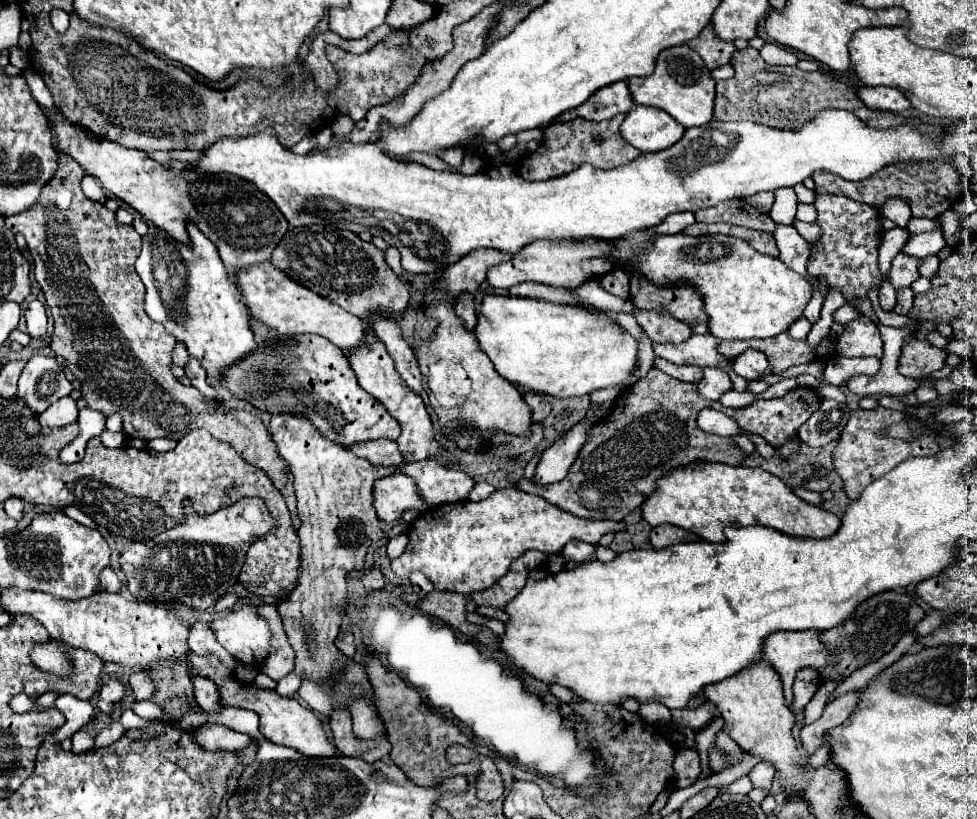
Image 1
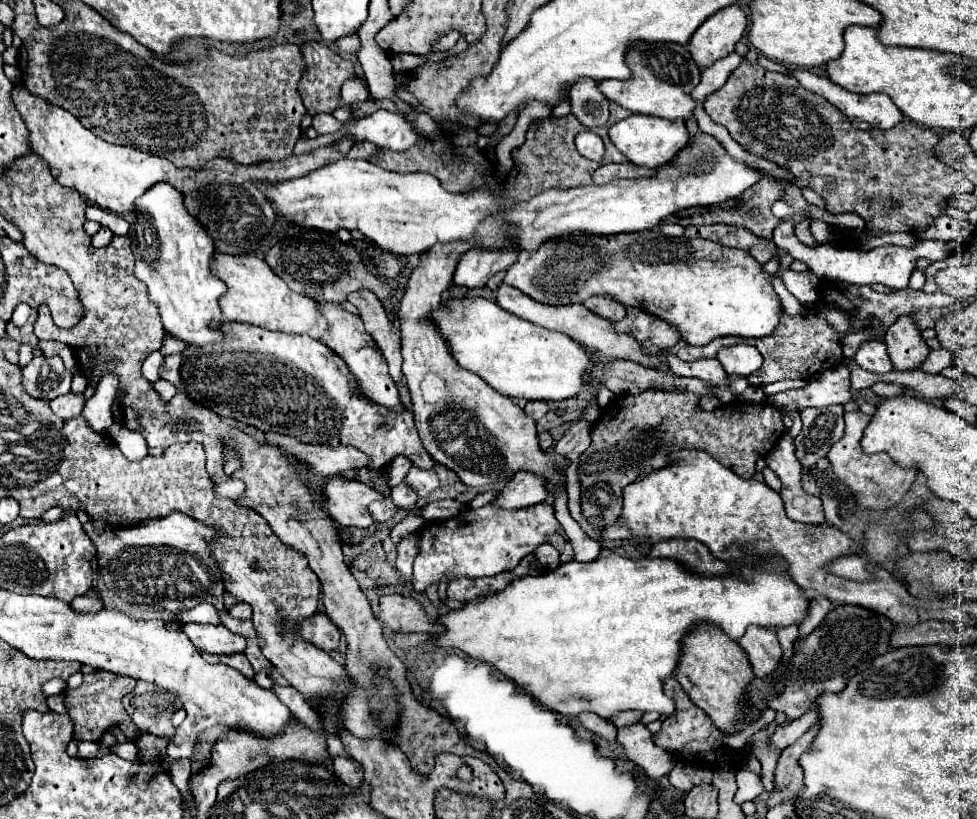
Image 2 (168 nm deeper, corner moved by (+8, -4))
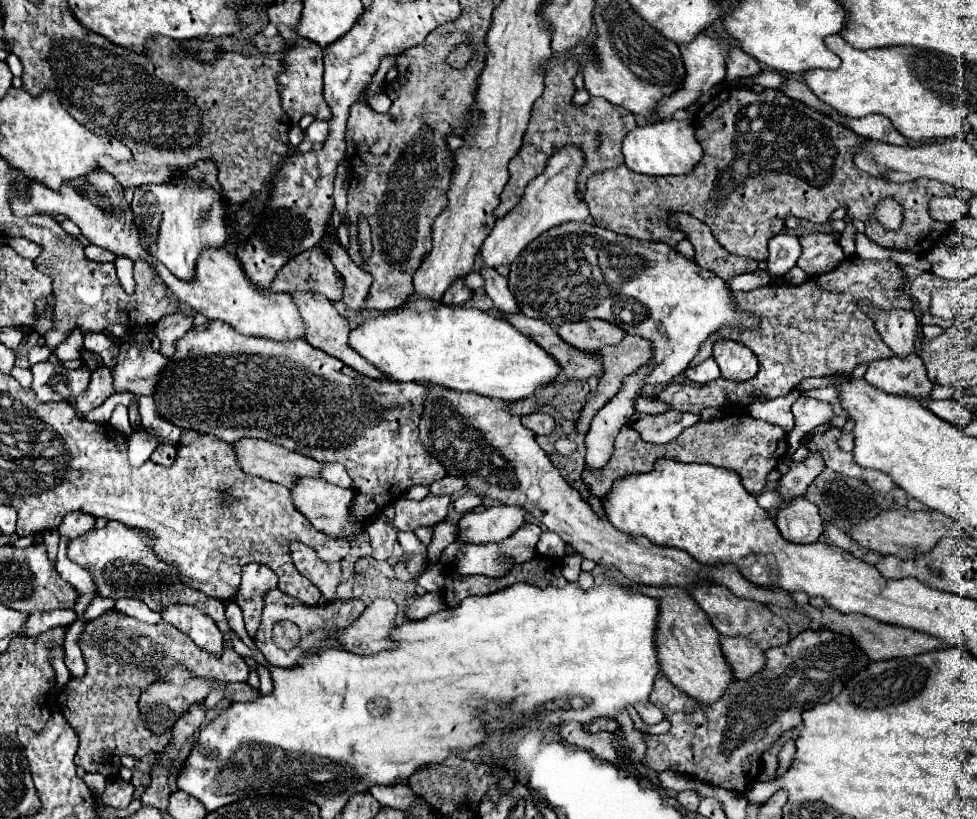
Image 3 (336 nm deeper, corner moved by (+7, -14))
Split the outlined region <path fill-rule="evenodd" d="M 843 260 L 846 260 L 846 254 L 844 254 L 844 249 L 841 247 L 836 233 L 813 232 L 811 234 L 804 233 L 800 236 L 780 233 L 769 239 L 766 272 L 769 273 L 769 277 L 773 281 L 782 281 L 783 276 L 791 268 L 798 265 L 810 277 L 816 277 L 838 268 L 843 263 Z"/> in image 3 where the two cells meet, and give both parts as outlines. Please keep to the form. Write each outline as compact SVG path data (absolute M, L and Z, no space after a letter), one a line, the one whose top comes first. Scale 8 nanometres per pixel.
M804 233L798 236L798 239L801 255L797 265L810 277L831 272L846 260L846 254L836 233Z
M780 233L769 239L767 271L773 281L782 281L783 276L797 265L801 255L798 236Z

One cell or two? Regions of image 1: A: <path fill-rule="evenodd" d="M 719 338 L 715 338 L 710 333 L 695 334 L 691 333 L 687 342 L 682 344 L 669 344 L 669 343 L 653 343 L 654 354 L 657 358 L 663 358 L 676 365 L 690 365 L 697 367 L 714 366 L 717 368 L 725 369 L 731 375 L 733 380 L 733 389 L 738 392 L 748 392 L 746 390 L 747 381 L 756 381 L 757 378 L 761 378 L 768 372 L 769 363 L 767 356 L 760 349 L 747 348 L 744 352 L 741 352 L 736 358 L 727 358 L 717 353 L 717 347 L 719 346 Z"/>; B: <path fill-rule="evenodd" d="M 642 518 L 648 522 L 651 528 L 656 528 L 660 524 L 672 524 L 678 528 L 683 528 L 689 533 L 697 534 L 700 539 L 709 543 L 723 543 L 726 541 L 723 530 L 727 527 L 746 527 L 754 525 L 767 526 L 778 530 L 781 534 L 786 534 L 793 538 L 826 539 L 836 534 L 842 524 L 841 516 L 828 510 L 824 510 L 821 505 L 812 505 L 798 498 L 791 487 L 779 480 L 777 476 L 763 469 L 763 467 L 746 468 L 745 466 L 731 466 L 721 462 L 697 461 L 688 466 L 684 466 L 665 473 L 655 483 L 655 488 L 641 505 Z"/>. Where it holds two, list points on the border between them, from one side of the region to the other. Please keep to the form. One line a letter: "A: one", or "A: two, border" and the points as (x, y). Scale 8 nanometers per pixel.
A: two, border (732, 358), (731, 367), (747, 380)
B: one

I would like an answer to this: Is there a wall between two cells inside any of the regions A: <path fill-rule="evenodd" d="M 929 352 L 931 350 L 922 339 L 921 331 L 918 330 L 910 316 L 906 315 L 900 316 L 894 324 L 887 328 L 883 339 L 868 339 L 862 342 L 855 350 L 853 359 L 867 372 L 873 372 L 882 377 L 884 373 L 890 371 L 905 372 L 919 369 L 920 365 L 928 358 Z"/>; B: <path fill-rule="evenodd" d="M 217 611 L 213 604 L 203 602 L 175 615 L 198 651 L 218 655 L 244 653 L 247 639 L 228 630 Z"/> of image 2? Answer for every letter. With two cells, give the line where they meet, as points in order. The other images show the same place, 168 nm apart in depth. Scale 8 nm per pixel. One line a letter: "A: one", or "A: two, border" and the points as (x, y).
A: two, border (883, 339), (882, 341), (885, 344), (886, 353), (893, 370)
B: two, border (221, 624), (190, 621), (183, 625)

